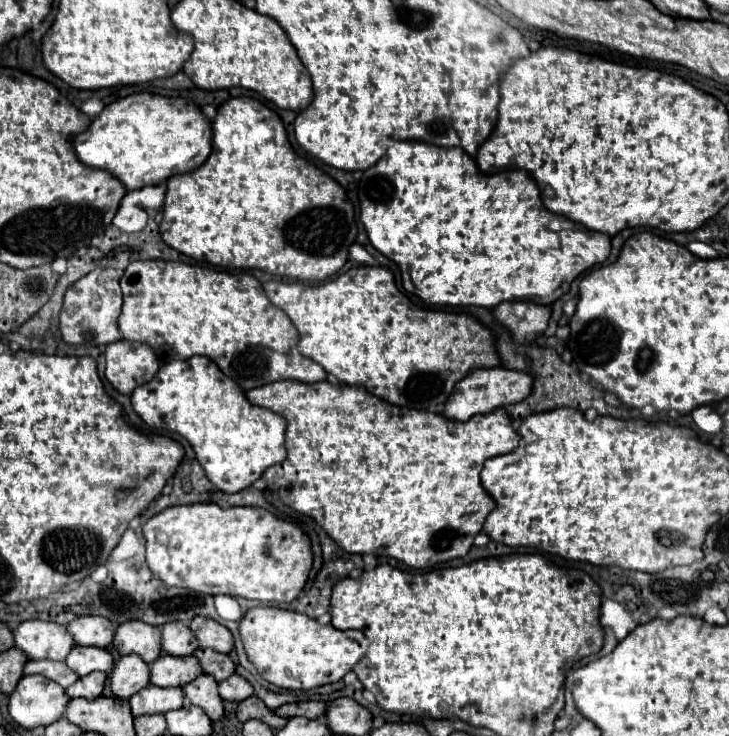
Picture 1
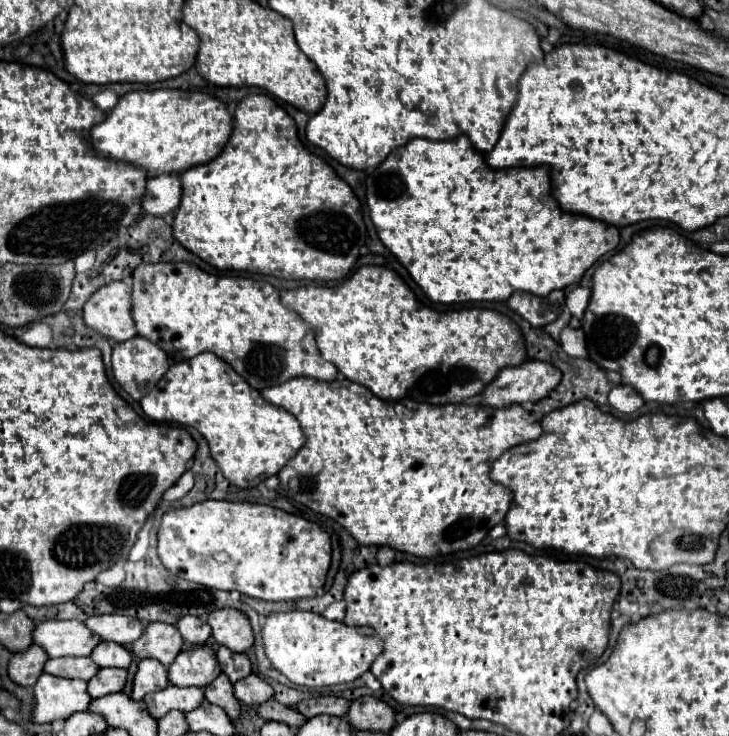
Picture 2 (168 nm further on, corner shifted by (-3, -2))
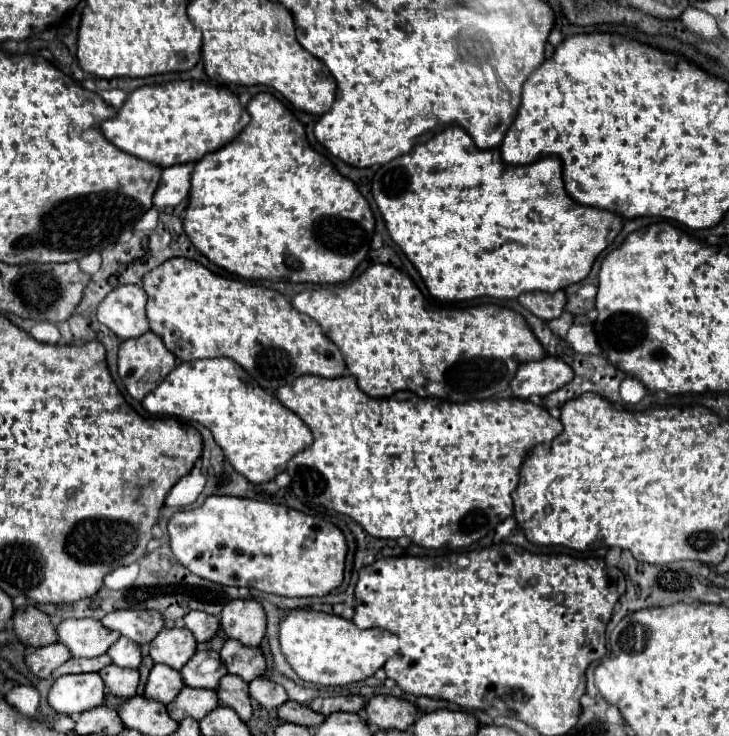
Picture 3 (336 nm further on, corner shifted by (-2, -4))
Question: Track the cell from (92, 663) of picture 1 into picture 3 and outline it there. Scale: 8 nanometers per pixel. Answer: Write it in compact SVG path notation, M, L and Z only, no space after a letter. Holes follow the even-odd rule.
M120 637L106 653L112 659L112 663L118 665L118 667L136 669L140 665L140 661L142 661L140 647L136 643L132 643L132 641L128 641L126 637Z

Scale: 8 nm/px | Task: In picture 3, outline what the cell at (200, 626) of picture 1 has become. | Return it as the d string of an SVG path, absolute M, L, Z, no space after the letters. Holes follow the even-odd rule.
M234 599L220 613L220 627L228 639L258 647L266 631L264 609L252 599Z

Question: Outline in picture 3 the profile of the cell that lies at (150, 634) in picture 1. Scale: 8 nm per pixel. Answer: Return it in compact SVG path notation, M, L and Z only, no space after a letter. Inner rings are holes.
M164 627L150 643L152 661L170 665L172 669L180 669L188 661L188 657L192 657L194 651L196 651L196 641L186 627L184 629Z

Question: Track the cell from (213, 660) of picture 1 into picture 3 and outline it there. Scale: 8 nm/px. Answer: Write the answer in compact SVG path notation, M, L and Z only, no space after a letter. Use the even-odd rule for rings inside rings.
M228 639L224 643L220 657L222 657L222 663L228 669L228 673L238 675L246 683L260 677L266 669L266 661L258 647L252 649L252 647L240 645L238 641L232 641L232 639Z

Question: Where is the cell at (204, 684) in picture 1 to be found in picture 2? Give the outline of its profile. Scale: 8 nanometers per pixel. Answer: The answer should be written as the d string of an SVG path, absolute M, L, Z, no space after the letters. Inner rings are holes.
M221 673L207 689L205 689L205 699L213 705L219 705L221 709L227 711L231 719L237 719L241 713L241 703L233 695L233 685L225 673Z

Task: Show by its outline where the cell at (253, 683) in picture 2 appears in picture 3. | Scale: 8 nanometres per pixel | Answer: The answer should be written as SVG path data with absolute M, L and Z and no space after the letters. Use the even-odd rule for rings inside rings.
M264 677L250 681L248 691L250 691L250 697L256 699L266 709L276 709L282 703L286 703L286 699L288 699L282 685L276 685L276 683L272 683L270 679L264 679Z

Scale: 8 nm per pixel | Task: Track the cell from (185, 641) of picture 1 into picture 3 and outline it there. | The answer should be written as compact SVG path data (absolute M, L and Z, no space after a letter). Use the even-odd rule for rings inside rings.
M190 611L186 617L184 617L184 623L186 627L194 633L196 641L198 643L204 643L208 641L212 635L216 635L218 631L218 619L214 615L208 615L208 613L202 613L202 611Z

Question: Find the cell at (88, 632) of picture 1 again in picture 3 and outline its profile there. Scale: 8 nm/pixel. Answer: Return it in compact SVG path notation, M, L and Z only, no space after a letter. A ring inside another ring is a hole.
M124 609L124 611L114 611L104 615L102 625L110 631L118 631L120 635L128 637L138 645L146 645L156 637L156 633L160 633L164 621L162 615L156 611Z

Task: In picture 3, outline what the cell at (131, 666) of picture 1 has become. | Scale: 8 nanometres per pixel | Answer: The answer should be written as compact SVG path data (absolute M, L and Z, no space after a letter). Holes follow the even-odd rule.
M156 663L148 675L148 681L144 687L144 697L166 705L180 693L182 687L184 687L184 683L182 683L182 677L178 671L170 669L168 665Z

